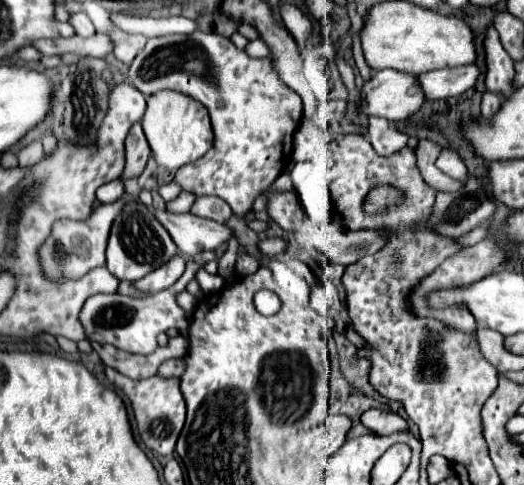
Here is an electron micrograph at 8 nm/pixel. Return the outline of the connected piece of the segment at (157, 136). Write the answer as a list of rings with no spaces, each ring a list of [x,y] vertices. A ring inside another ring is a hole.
[[[160,91],[158,95],[148,97],[148,107],[142,117],[142,127],[158,167],[166,171],[178,171],[180,167],[200,159],[212,147],[214,141],[206,107],[176,91]]]

